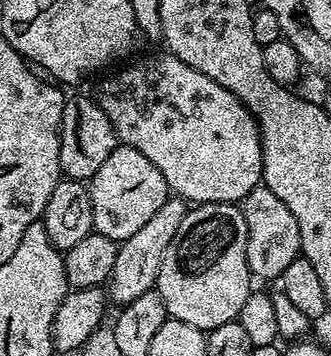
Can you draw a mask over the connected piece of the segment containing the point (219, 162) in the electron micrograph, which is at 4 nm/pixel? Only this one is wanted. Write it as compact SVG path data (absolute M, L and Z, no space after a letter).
M162 54L143 59L132 67L123 67L116 75L109 76L93 91L95 102L105 117L109 117L118 142L124 147L137 148L157 165L172 196L185 199L191 205L242 204L244 197L260 186L263 178L263 142L259 140L259 126L250 109L229 93L229 89L193 69L193 65L185 65L176 55Z

